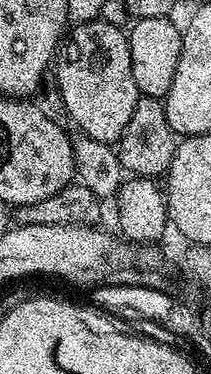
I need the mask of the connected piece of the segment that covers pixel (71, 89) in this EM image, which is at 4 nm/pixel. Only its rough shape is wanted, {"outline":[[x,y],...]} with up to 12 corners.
{"outline":[[122,27],[70,29],[53,64],[68,118],[110,146],[140,97]]}

